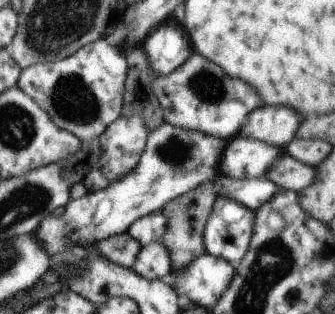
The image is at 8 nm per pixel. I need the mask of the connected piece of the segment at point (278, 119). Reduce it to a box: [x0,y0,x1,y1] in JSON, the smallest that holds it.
[237,105,301,149]

